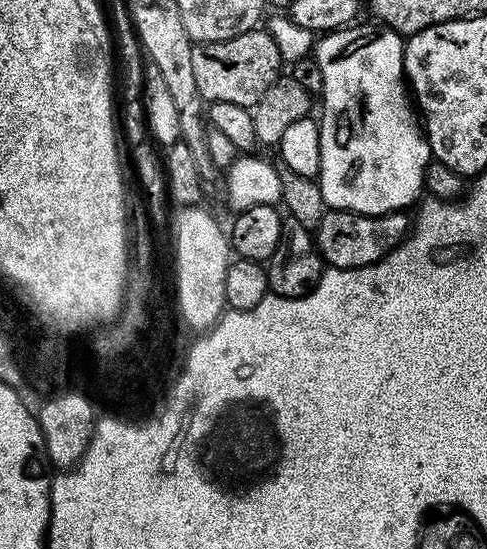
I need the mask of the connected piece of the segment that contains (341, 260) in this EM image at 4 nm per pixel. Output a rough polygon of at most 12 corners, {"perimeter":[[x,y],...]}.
{"perimeter":[[332,210],[313,232],[328,267],[379,262],[407,237],[403,212]]}

